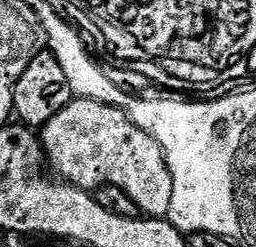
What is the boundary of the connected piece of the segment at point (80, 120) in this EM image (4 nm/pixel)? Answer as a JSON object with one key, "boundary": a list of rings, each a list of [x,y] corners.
{"boundary":[[[74,98],[45,122],[38,139],[47,167],[64,183],[82,189],[113,184],[134,200],[145,217],[167,217],[174,182],[164,152],[157,140],[134,126],[127,112],[97,100]]]}

